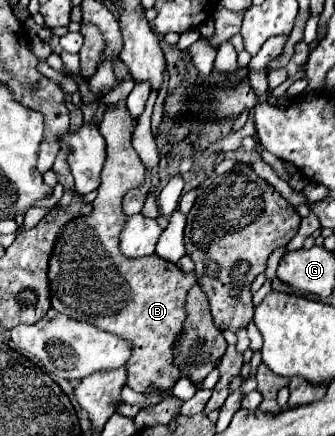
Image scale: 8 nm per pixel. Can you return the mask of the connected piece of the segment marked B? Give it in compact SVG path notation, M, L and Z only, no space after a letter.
M125 100L105 104L99 132L107 140L107 160L101 172L97 198L91 202L91 214L69 220L57 236L49 258L49 288L51 308L73 318L89 322L105 332L131 342L131 358L125 364L127 386L135 392L145 392L147 386L173 388L179 380L179 370L173 366L171 346L181 332L185 320L187 290L197 284L195 274L183 274L173 262L157 254L143 258L127 258L119 250L121 228L127 216L121 210L121 198L129 188L143 184L145 168L131 144L135 118L129 114Z

